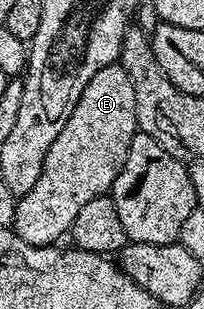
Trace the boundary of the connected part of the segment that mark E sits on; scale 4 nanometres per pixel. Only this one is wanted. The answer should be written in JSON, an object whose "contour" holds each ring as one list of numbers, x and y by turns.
{"contour":[[118,64,101,68,101,72,85,84,85,92,81,92,81,100,77,100,65,128,61,128,61,136,49,144,37,184,21,196,27,206,18,207,17,222,23,225,18,233,25,244,49,246,58,243,59,237,70,231,78,212,97,195,95,169,99,166,99,158,107,165,106,181,117,180,117,172,121,172,129,144,137,132,136,108,133,84,129,84,129,76,125,76,123,67]]}

